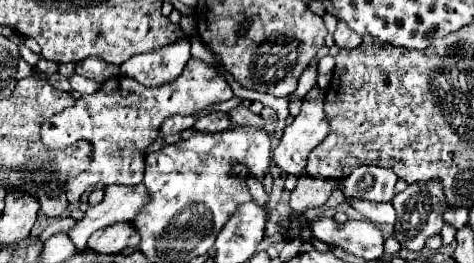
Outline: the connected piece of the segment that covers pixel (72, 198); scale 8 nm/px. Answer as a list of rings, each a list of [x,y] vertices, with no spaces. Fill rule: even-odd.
[[[191,58],[177,80],[159,88],[147,88],[123,76],[109,78],[107,88],[103,86],[91,96],[81,96],[73,108],[67,108],[51,116],[43,124],[41,136],[47,148],[57,148],[57,150],[67,148],[79,140],[87,140],[93,144],[93,160],[89,168],[67,184],[67,198],[71,204],[77,204],[81,196],[97,184],[103,186],[141,184],[145,172],[143,150],[159,136],[159,126],[165,118],[173,114],[181,114],[181,116],[197,114],[199,110],[211,104],[219,104],[231,98],[233,98],[233,90],[229,88],[229,84],[205,62]]]

